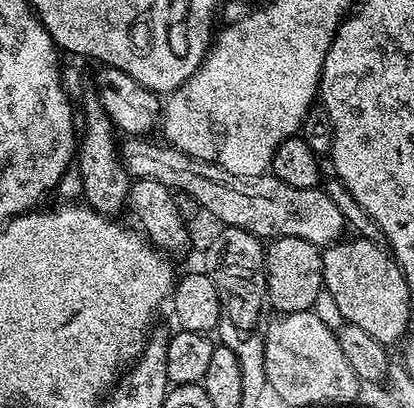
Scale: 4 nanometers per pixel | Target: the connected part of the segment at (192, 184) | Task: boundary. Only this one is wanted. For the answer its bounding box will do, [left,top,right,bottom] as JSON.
[117,137,344,247]

